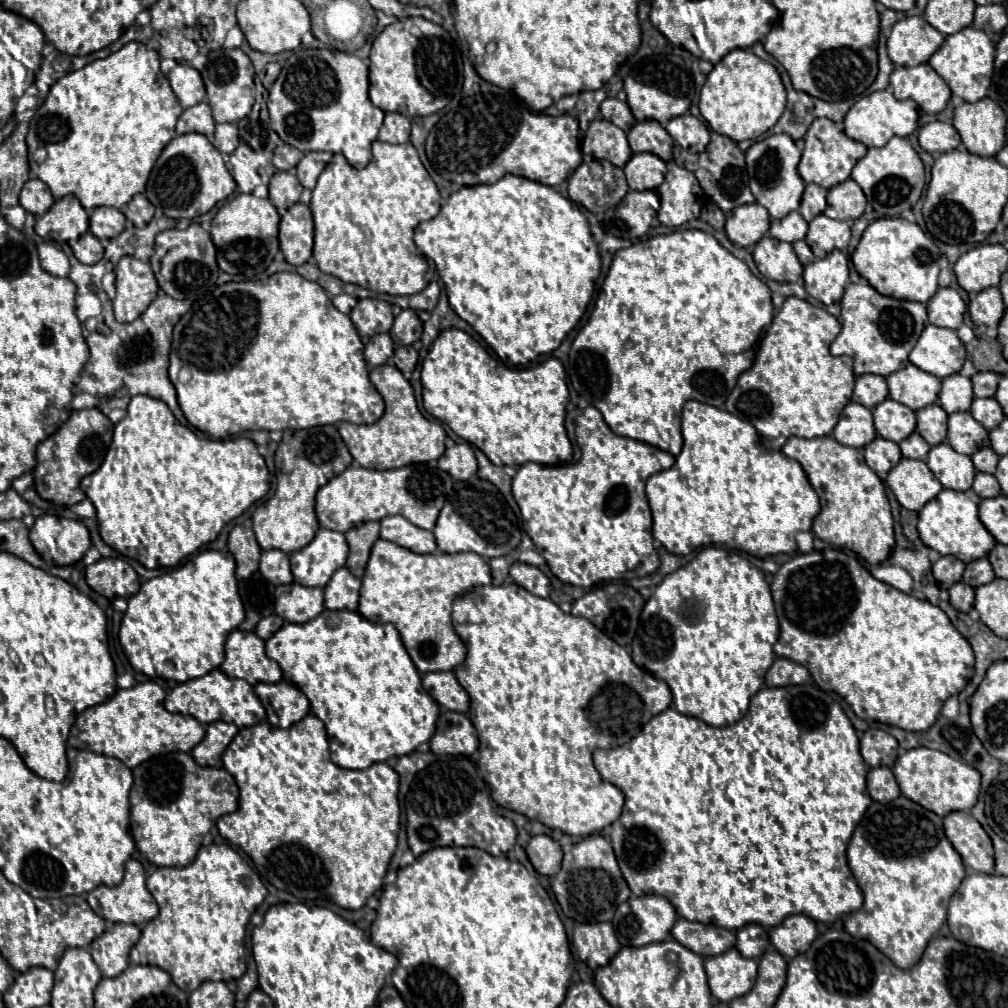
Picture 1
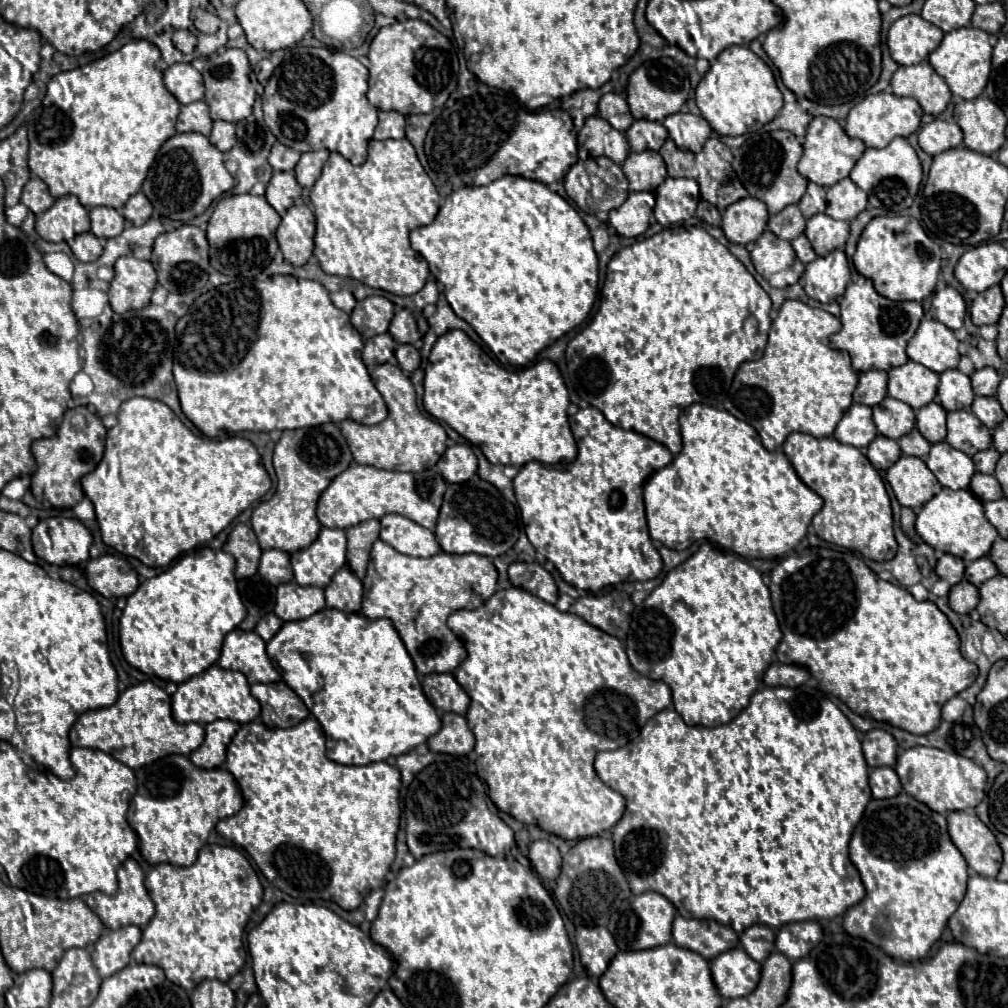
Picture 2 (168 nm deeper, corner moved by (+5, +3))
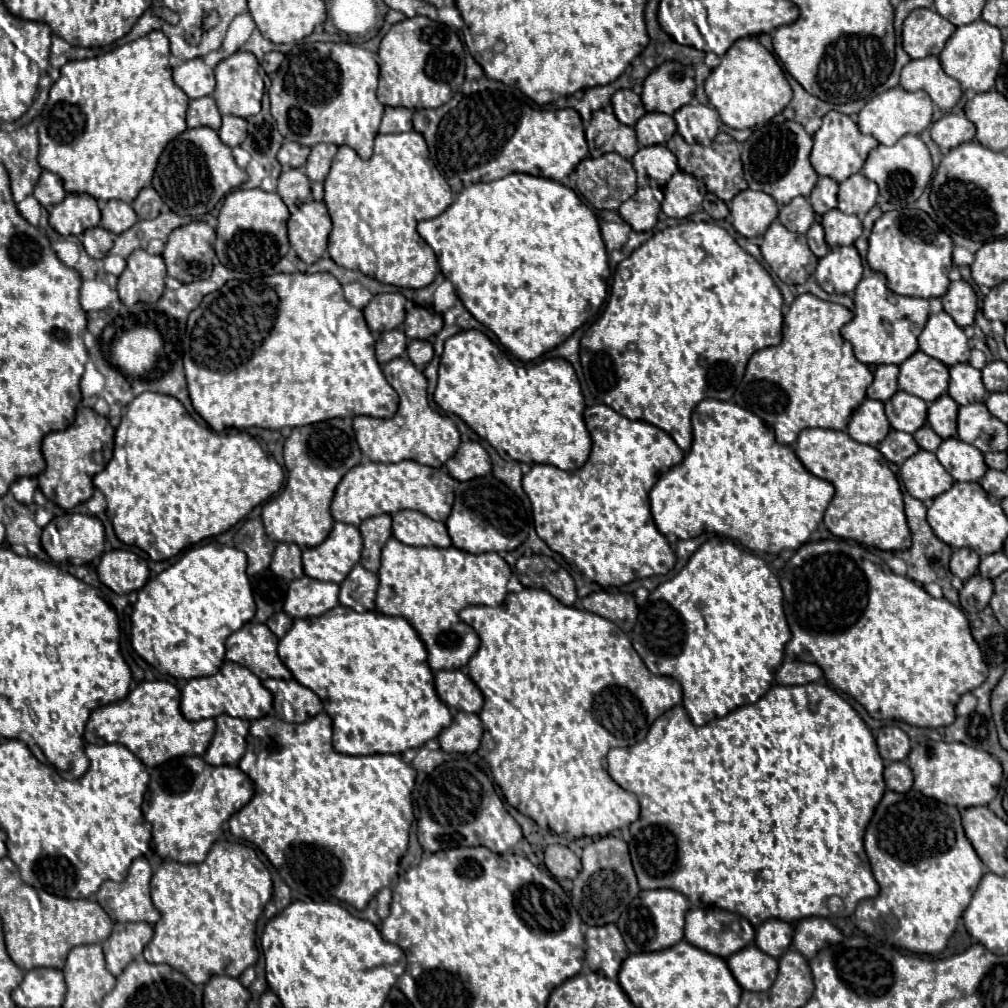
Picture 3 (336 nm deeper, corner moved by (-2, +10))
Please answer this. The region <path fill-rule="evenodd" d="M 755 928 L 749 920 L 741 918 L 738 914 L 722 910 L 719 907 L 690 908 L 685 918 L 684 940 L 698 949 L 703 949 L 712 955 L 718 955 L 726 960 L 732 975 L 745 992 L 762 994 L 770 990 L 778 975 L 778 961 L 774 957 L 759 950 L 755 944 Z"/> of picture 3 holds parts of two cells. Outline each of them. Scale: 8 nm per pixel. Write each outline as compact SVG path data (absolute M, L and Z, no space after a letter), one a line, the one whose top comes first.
M719 907L690 908L685 918L684 940L726 960L742 948L755 944L755 930L749 920Z
M750 944L749 947L744 947L734 955L730 955L730 958L726 959L726 963L742 990L745 992L757 992L757 994L770 990L775 979L777 979L779 970L777 959L759 950L756 944Z

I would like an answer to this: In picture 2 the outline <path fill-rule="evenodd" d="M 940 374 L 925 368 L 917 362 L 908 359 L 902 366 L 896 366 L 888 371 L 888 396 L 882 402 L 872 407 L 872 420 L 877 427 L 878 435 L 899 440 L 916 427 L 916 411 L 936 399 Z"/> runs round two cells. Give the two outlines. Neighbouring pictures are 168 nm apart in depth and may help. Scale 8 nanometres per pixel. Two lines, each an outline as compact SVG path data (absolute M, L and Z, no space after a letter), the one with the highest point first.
M908 359L907 363L902 366L896 366L896 368L891 368L888 371L888 396L905 402L905 404L913 408L913 411L917 411L937 398L939 377L940 374L937 374L937 372L933 372L933 370L929 370L929 368L925 368L925 366Z
M886 396L872 407L872 420L878 435L899 440L916 427L916 411L905 402Z

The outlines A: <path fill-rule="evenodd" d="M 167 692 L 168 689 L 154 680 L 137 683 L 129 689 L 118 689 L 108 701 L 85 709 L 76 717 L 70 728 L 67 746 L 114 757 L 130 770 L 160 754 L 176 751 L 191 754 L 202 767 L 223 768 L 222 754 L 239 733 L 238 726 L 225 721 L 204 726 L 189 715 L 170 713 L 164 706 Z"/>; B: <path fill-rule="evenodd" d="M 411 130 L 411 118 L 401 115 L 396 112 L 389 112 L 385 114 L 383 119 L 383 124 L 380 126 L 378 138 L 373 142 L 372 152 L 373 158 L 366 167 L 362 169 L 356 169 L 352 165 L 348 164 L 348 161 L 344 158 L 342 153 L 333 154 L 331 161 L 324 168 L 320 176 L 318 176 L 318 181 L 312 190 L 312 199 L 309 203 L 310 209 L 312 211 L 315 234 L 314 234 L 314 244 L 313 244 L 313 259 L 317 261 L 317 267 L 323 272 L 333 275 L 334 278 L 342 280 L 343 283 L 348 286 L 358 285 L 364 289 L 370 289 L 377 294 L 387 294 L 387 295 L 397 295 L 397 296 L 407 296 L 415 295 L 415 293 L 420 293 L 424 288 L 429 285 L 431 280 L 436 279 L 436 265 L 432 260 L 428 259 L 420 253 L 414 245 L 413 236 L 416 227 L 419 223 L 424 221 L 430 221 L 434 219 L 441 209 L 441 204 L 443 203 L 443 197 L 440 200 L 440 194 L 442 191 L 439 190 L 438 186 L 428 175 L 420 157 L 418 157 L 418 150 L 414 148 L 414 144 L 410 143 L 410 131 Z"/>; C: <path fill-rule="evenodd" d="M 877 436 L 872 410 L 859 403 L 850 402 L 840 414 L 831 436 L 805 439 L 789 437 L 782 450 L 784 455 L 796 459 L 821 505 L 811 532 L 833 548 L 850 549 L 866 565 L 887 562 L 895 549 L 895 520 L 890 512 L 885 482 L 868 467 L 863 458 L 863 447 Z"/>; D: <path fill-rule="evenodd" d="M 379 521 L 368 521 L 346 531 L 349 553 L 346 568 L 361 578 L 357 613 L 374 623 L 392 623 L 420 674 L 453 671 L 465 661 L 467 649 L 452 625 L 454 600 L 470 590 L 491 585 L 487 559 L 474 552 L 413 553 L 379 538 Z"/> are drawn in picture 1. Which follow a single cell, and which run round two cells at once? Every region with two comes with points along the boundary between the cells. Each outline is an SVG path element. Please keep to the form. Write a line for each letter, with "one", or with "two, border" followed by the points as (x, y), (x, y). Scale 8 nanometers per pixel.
A: two, border (207, 726), (205, 734), (190, 751), (191, 753)
B: two, border (377, 140), (392, 143), (409, 142)
C: two, border (832, 435), (839, 442), (862, 450)
D: two, border (378, 537), (371, 546), (361, 578)

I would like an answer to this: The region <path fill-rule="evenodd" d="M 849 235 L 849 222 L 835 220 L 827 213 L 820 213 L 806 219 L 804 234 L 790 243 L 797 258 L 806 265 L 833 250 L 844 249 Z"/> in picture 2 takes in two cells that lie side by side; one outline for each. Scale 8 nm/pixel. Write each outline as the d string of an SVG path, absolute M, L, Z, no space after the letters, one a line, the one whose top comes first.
M827 213L815 214L806 219L805 236L818 257L826 256L833 250L844 249L850 235L850 223L835 220Z
M804 234L799 235L795 240L790 242L793 250L795 250L795 255L804 265L809 264L809 262L814 262L818 258L811 242L809 242L807 236Z

